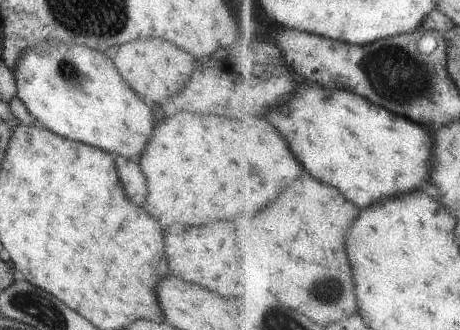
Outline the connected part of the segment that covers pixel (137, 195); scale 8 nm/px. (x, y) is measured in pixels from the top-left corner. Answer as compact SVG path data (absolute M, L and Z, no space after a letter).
M117 155L115 165L128 200L134 202L136 206L146 206L147 178L144 178L139 164L134 159Z

